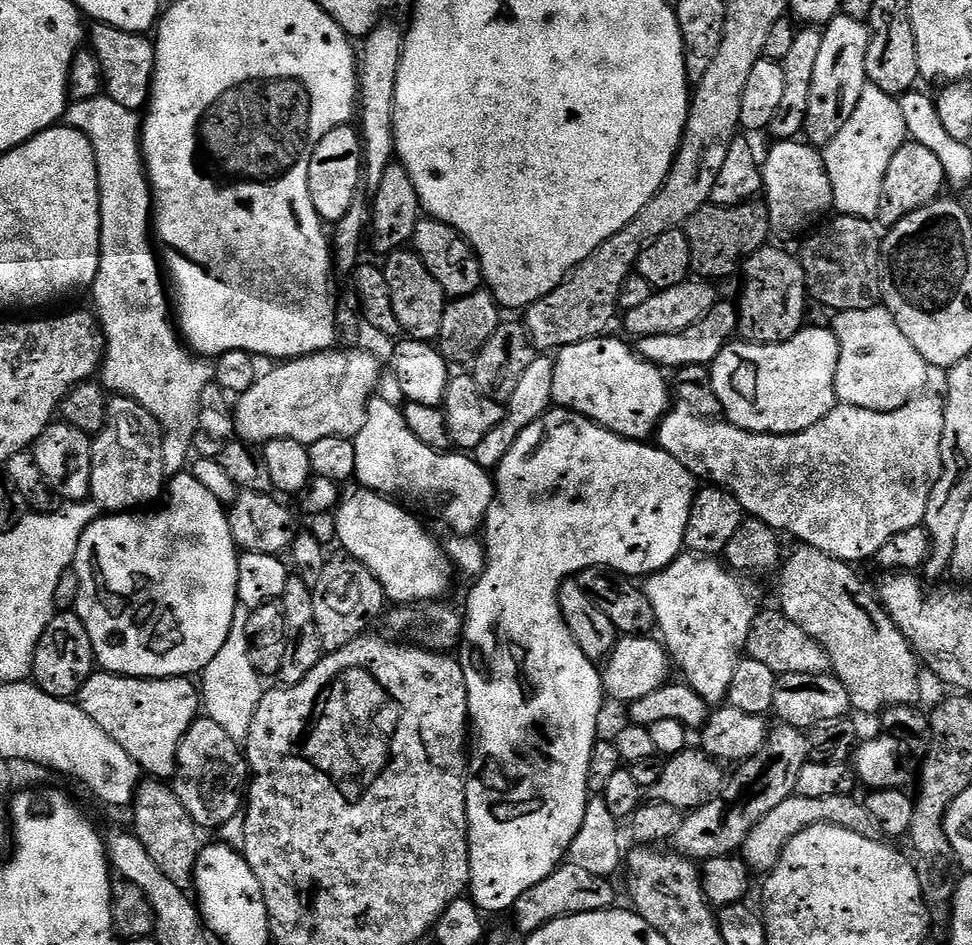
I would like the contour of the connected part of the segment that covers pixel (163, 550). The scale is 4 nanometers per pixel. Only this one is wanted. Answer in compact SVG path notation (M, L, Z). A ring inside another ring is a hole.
M188 470L171 477L166 488L166 499L155 510L101 515L100 519L88 527L86 534L82 534L74 561L74 569L78 574L78 596L74 611L78 618L82 618L86 634L90 634L97 665L105 672L115 672L118 676L134 676L142 680L166 680L173 676L192 678L195 677L195 672L196 675L203 673L204 667L214 658L214 654L222 650L222 642L226 642L230 626L234 622L234 610L238 603L236 587L239 561L225 505L220 504L218 498L214 498L214 494L210 494L210 490L206 490L206 486L202 486L202 482L198 482L198 478L194 478Z

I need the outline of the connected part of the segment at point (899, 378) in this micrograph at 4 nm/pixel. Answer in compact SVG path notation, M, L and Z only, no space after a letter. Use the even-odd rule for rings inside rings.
M877 306L870 310L850 310L849 312L841 312L835 317L834 331L838 342L840 343L840 353L838 354L838 374L836 375L836 399L841 404L849 404L850 406L858 406L862 410L874 410L875 412L889 412L890 410L898 410L906 404L908 400L912 400L915 396L921 395L925 391L924 383L928 380L928 372L930 373L930 365L924 361L922 354L918 354L918 350L914 350L914 346L906 339L906 334L902 334L902 330L898 330L898 322L894 322L894 318L883 306Z

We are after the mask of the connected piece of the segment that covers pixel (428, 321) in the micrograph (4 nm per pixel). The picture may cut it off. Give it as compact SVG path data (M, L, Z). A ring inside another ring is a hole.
M401 250L391 252L383 261L382 269L390 286L390 302L394 306L394 315L398 317L401 333L409 340L435 341L442 330L446 297L434 274L426 270L426 262L422 262L414 251Z

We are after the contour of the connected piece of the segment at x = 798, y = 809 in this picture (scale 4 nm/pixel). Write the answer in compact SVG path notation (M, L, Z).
M834 794L834 798L806 798L805 796L792 795L786 798L779 806L774 806L766 818L762 818L754 830L746 838L742 849L742 859L753 873L767 874L771 872L772 867L780 861L782 850L794 838L794 834L800 834L815 824L833 824L842 826L846 830L854 830L854 834L862 834L862 838L883 841L885 839L884 831L870 818L870 810L863 799L856 800L855 795L843 796Z

